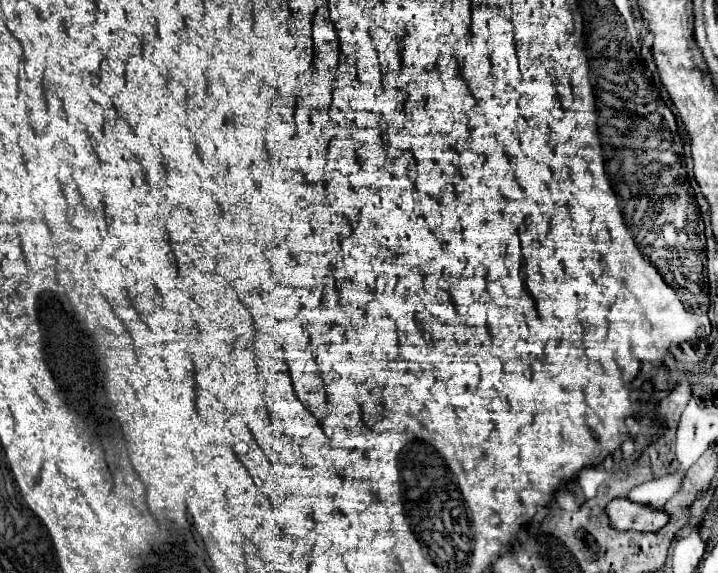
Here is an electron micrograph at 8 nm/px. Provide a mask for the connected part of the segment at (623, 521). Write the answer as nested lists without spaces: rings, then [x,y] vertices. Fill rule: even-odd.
[[[613,499],[605,507],[605,515],[609,525],[617,531],[659,531],[669,515],[665,511],[657,511],[639,503],[631,503],[627,499]]]

